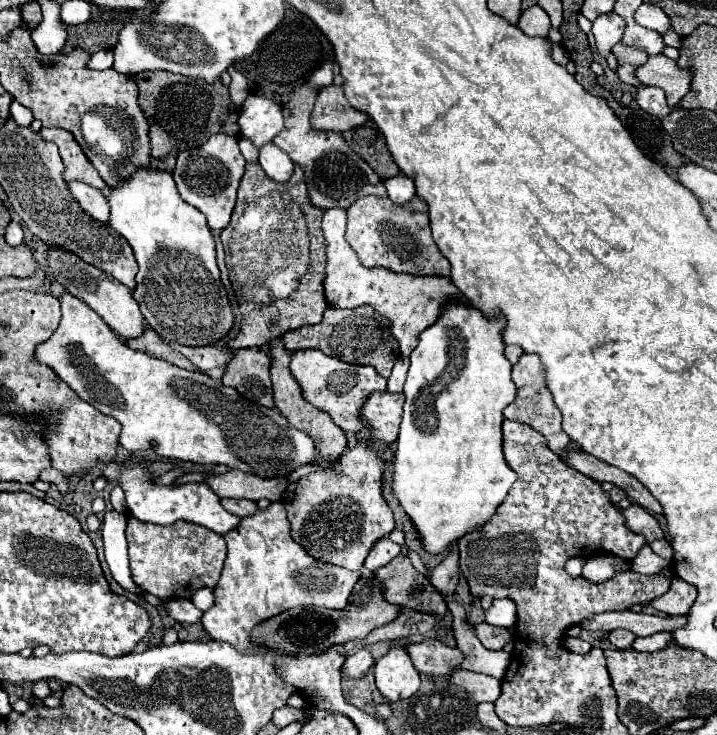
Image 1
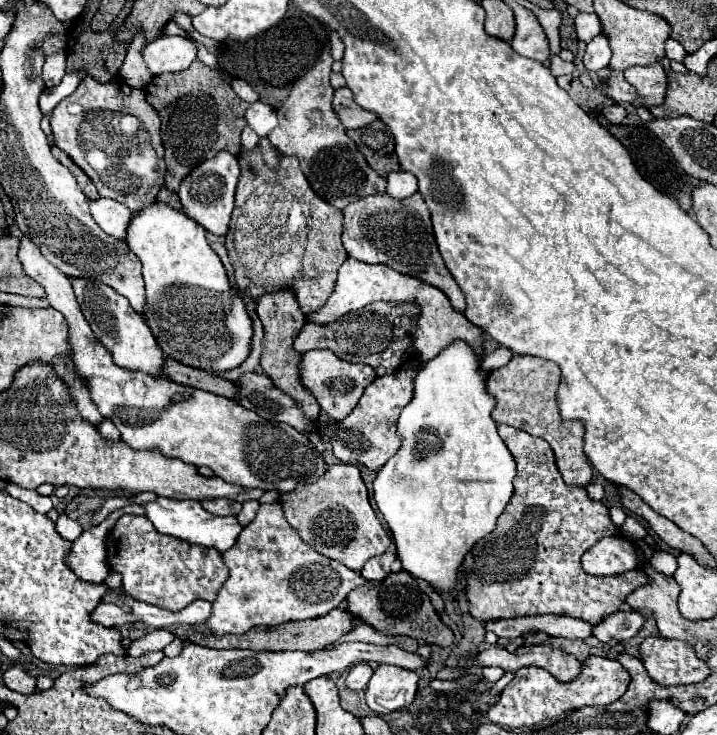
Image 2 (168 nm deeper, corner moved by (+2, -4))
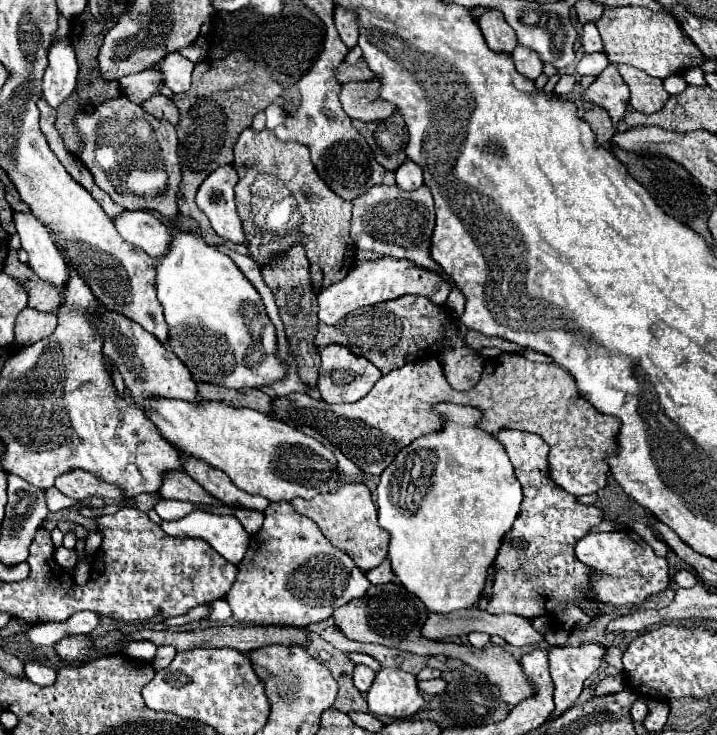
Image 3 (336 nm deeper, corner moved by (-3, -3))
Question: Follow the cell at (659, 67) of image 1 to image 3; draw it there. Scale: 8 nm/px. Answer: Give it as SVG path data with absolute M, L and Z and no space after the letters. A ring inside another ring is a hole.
M617 65L617 69L631 91L629 105L635 111L647 113L647 115L655 113L669 99L669 93L663 89L663 81L653 79L651 75L645 75L645 71L629 65Z

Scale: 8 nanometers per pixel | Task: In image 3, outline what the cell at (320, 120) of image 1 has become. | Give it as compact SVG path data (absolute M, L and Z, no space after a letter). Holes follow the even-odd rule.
M349 81L341 89L341 105L351 119L383 121L391 117L397 107L379 97L379 81Z

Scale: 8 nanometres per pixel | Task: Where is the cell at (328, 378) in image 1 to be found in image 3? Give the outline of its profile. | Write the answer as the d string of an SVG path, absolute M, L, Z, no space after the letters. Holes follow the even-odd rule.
M327 345L321 349L321 367L319 367L319 381L317 389L321 393L321 399L327 403L355 403L361 397L365 397L377 379L381 377L381 371L367 359L357 357L343 345Z

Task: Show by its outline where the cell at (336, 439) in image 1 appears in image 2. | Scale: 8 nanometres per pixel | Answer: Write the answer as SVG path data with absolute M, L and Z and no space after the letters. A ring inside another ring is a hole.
M270 292L264 294L258 300L258 308L256 308L262 324L264 324L264 340L262 340L262 370L270 376L270 380L274 382L274 386L282 392L286 392L288 396L292 396L292 400L302 408L302 412L306 414L306 418L314 424L314 428L308 434L318 434L316 432L316 424L318 424L318 416L320 416L320 406L316 402L314 396L310 396L310 392L300 384L298 378L298 362L300 362L300 354L292 348L294 338L298 336L300 328L306 324L306 318L302 314L302 310L296 304L294 292Z

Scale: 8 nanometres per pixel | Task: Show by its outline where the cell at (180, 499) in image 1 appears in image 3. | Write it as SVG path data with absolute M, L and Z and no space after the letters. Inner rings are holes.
M191 511L183 519L163 521L161 529L173 537L201 537L235 565L241 563L251 539L237 517L221 517L205 511Z

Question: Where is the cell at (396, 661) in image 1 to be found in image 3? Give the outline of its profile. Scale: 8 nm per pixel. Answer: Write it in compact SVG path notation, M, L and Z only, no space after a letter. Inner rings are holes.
M381 669L371 685L371 689L367 691L367 703L369 703L369 713L375 717L395 717L395 719L405 719L415 715L421 705L423 705L423 697L417 689L417 679L415 675L401 671L401 669Z

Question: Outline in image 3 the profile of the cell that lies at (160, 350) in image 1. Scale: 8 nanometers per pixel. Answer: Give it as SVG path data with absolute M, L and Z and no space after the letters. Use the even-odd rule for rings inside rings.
M209 385L209 389L199 389L199 397L203 401L223 401L231 407L249 407L249 409L255 409L259 413L273 415L273 401L261 389L233 391L233 389Z

